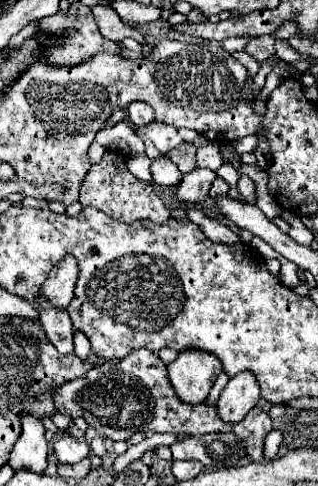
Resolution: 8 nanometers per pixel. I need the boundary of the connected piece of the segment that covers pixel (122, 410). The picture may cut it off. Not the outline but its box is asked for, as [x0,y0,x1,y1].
[54,349,272,461]

